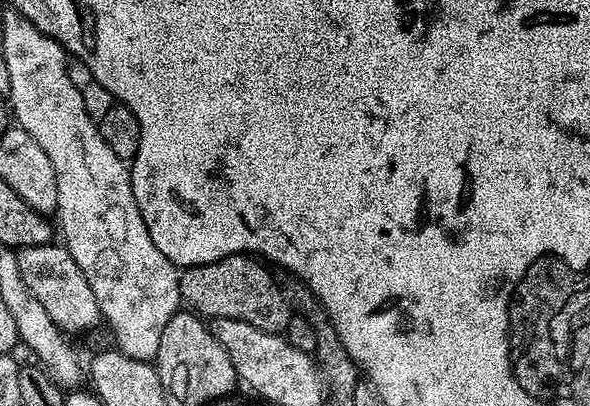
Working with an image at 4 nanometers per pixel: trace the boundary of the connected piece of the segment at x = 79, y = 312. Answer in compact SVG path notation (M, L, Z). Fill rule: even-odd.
M58 243L18 249L21 278L25 278L25 286L33 290L33 298L37 298L37 302L45 306L49 318L53 318L57 327L67 334L83 332L95 323L100 323L97 298L93 298L93 290L89 287L89 282L85 282L81 266L73 262L73 254L69 254L69 250L62 243Z

